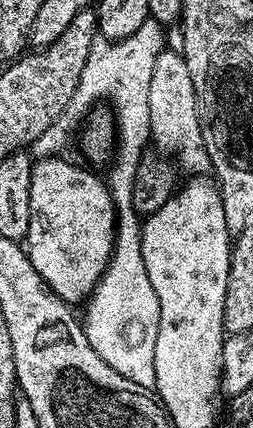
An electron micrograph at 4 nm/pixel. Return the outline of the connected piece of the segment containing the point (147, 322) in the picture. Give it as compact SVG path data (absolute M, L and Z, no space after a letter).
M150 18L146 20L143 29L145 44L137 36L128 36L126 40L116 42L100 38L94 40L91 50L87 54L87 66L83 66L83 74L79 74L79 86L69 103L68 114L54 122L31 145L32 151L37 151L36 155L41 158L60 153L60 148L68 142L69 131L73 128L72 115L82 115L81 117L84 117L90 111L88 108L96 100L110 100L113 103L114 110L117 111L117 116L115 115L115 132L119 137L119 152L121 148L121 176L125 179L117 180L111 184L113 203L117 205L117 240L113 244L113 257L109 260L107 270L102 274L101 280L97 283L97 288L93 291L93 295L89 297L84 305L84 308L86 308L85 316L83 315L83 327L87 334L87 342L91 342L91 346L95 346L95 354L99 354L99 358L103 358L103 362L107 362L107 366L111 366L111 370L119 370L119 374L123 374L123 378L131 378L131 382L148 389L152 389L155 382L153 359L155 358L155 334L159 334L160 306L159 298L156 297L155 289L151 286L150 279L147 278L147 269L143 264L143 253L140 245L142 221L139 219L139 213L133 209L133 186L130 181L132 181L133 173L137 171L137 161L143 155L141 147L145 143L148 145L151 140L149 135L151 114L147 106L147 93L151 90L151 70L155 70L155 60L167 48L165 32L166 29L160 22Z

